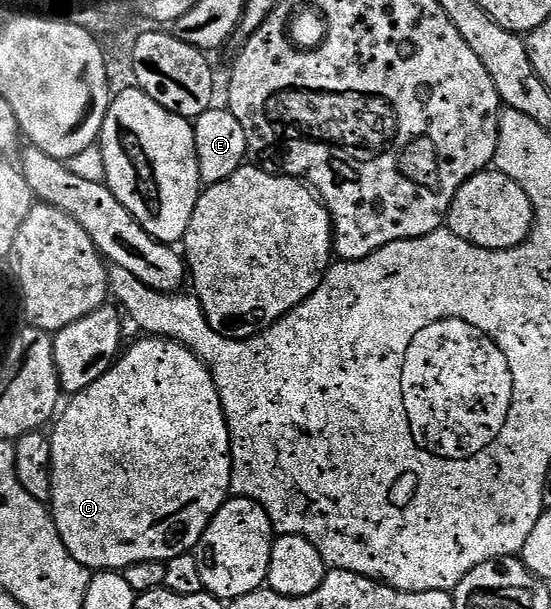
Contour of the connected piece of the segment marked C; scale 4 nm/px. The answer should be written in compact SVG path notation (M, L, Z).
M148 336L147 338L140 339L144 340L130 345L129 348L127 345L121 351L116 363L112 365L109 372L102 374L102 378L98 378L98 382L90 382L90 386L86 386L86 390L75 393L69 399L72 401L69 404L67 401L63 405L62 411L55 417L54 423L50 428L50 439L52 441L52 449L50 450L50 458L52 459L52 499L50 501L50 511L52 513L52 521L56 524L56 532L62 538L66 550L70 550L72 557L78 562L82 562L82 566L86 566L89 570L123 570L138 562L154 562L155 560L167 562L170 558L178 558L182 554L192 552L202 538L206 526L214 518L214 514L218 514L218 510L222 507L224 501L229 499L232 490L232 443L230 442L230 430L226 426L222 402L218 398L218 390L212 381L211 372L208 371L206 365L189 348L182 346L176 340L166 340L163 336Z

